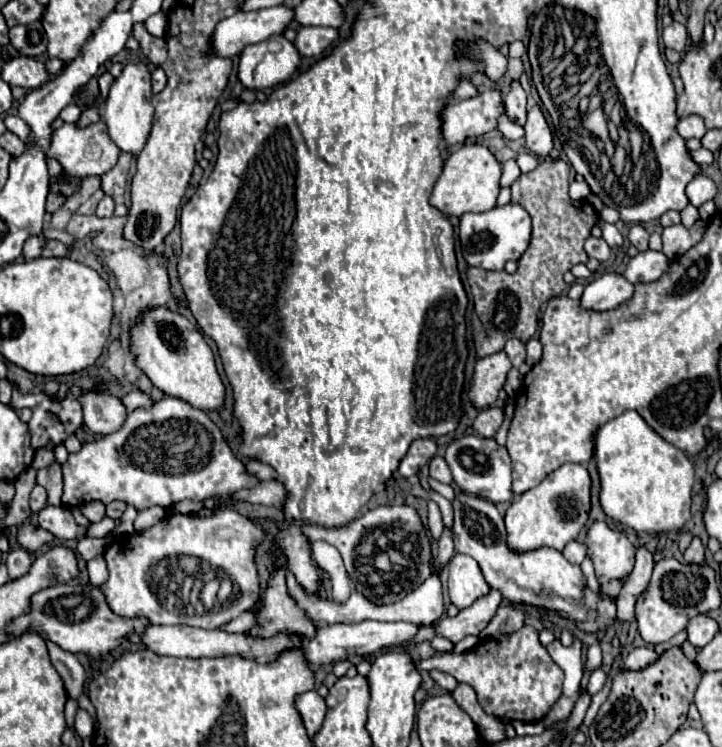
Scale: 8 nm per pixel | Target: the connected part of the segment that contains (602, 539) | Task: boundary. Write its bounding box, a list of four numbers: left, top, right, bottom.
[585,521,635,581]

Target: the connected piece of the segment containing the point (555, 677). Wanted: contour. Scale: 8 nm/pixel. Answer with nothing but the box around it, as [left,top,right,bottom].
[427,627,563,723]

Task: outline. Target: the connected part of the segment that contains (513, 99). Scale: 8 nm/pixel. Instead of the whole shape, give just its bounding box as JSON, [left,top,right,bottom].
[505,81,527,125]

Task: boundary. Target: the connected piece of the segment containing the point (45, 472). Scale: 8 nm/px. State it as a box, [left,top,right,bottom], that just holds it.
[37,463,63,505]

